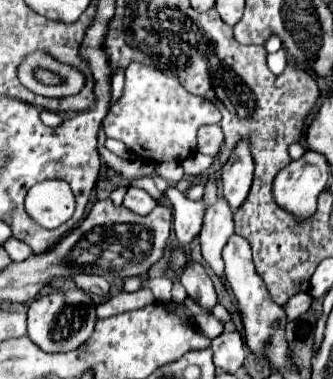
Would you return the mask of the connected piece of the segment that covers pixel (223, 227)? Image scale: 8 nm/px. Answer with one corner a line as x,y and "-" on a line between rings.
218,195
218,201
206,209
206,217
200,231
200,247
202,257
214,269
218,277
224,275
224,261
220,257
224,245
228,243
230,235
234,235
234,219
232,209
226,205
226,199

